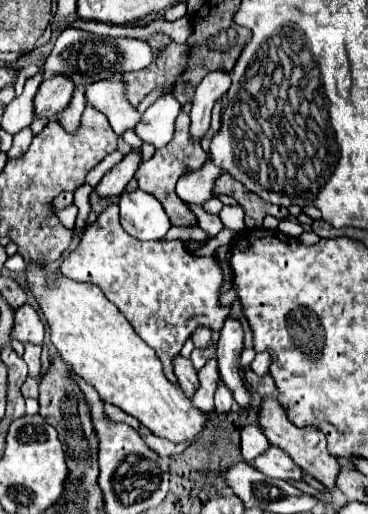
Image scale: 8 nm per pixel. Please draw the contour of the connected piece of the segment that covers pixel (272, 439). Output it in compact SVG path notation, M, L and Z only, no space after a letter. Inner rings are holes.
M263 399L263 405L261 405L261 411L259 411L259 425L261 429L265 431L267 439L271 445L275 447L281 447L285 453L291 455L291 459L309 475L313 475L325 489L333 491L335 489L335 479L339 475L339 461L337 457L333 457L329 451L327 451L327 445L325 445L325 435L317 429L317 427L295 427L289 419L287 419L287 413L285 409L281 407L279 401L275 399Z

